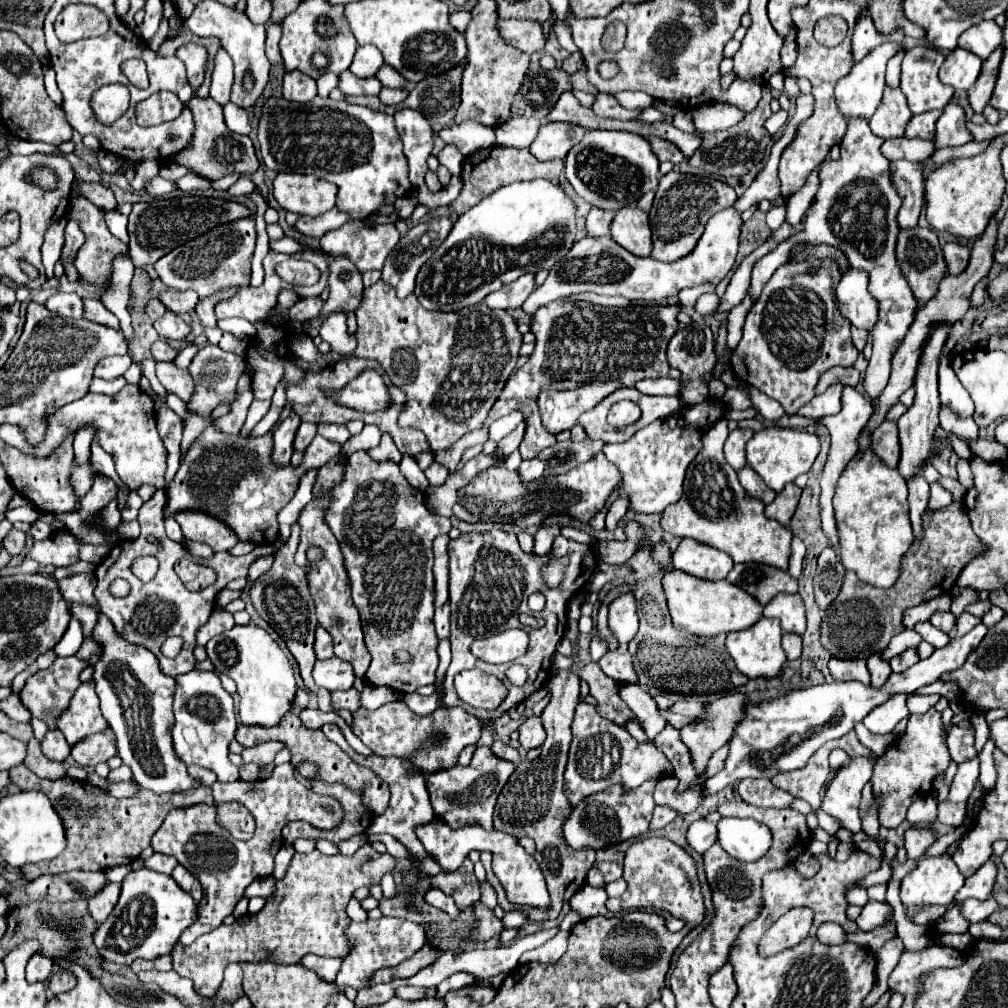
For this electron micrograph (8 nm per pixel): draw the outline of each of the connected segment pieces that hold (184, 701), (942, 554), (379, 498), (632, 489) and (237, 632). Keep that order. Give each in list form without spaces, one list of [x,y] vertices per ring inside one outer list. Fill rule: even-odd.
[[[191,670],[189,674],[179,674],[175,680],[175,698],[173,698],[173,748],[179,760],[187,766],[199,764],[217,774],[219,782],[235,782],[239,780],[237,766],[231,764],[229,742],[235,738],[237,720],[233,710],[231,694],[221,686],[217,672]]]
[[[953,502],[951,506],[923,514],[923,540],[915,542],[901,562],[901,574],[897,582],[887,588],[873,588],[857,578],[857,574],[847,572],[845,582],[841,586],[841,594],[833,600],[833,606],[825,610],[819,632],[821,646],[833,656],[841,660],[867,660],[875,652],[887,648],[889,640],[903,632],[901,614],[909,606],[917,606],[933,596],[949,592],[965,568],[965,564],[975,558],[983,550],[981,540],[975,536],[969,516],[965,512],[963,502]],[[935,564],[935,566],[931,566]]]
[[[357,450],[349,456],[345,478],[335,486],[331,494],[333,498],[325,520],[341,546],[343,564],[351,580],[351,598],[361,614],[365,644],[373,658],[365,678],[375,686],[389,686],[397,692],[415,692],[419,686],[432,685],[439,664],[439,638],[433,628],[433,540],[439,534],[447,534],[451,530],[449,518],[433,514],[427,508],[425,494],[413,488],[403,478],[403,474],[399,472],[399,464],[389,460],[377,462],[369,458],[365,450]],[[399,648],[405,648],[413,654],[413,660],[409,664],[395,662],[393,652],[397,652]]]
[[[709,398],[703,404],[689,406],[679,414],[671,414],[667,418],[659,418],[651,422],[649,426],[637,430],[633,438],[629,438],[623,444],[605,444],[603,452],[605,456],[615,462],[623,474],[623,480],[619,482],[619,492],[613,492],[607,500],[611,504],[619,496],[629,496],[631,506],[637,512],[663,512],[665,506],[677,502],[683,494],[683,478],[685,468],[695,458],[695,454],[701,448],[701,430],[707,430],[711,424],[715,424],[725,412],[725,406],[721,400]],[[687,422],[687,426],[685,426]],[[685,428],[685,430],[683,430]]]
[[[235,626],[207,642],[207,656],[217,672],[227,674],[237,684],[241,696],[239,722],[245,726],[277,726],[283,714],[293,706],[297,692],[293,668],[277,642],[259,626]]]

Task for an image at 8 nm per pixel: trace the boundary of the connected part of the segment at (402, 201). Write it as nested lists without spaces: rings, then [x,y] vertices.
[[[405,196],[405,198],[399,198],[395,202],[395,208],[397,208],[397,214],[399,218],[409,218],[411,212],[415,210],[415,202],[413,202],[413,196]]]

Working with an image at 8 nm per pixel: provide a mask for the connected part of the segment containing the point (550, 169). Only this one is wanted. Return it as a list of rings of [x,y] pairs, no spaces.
[[[493,146],[479,150],[477,154],[471,154],[463,162],[463,190],[461,196],[449,206],[453,214],[463,214],[469,208],[473,208],[477,202],[481,202],[489,192],[511,184],[519,180],[535,180],[535,178],[547,178],[555,184],[559,184],[559,174],[563,172],[563,160],[553,160],[553,162],[539,162],[529,150],[517,150],[517,148],[503,148],[503,146]]]

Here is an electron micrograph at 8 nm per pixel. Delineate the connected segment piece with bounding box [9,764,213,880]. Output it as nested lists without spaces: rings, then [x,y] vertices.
[[[25,764],[13,766],[9,770],[9,780],[21,790],[45,792],[51,798],[51,804],[55,806],[57,814],[63,818],[67,830],[67,848],[57,858],[21,868],[27,880],[35,880],[41,874],[63,874],[71,870],[107,870],[113,866],[131,864],[135,858],[141,856],[145,848],[151,846],[151,836],[161,828],[161,822],[165,820],[169,810],[189,808],[201,802],[213,802],[211,788],[207,786],[177,794],[153,794],[151,790],[141,788],[133,798],[117,800],[109,792],[69,776],[59,780],[37,778]]]

